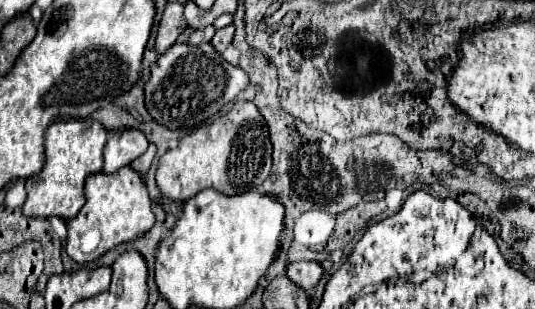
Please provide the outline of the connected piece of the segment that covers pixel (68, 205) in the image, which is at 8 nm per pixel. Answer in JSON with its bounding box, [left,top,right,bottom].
[22,119,108,219]

